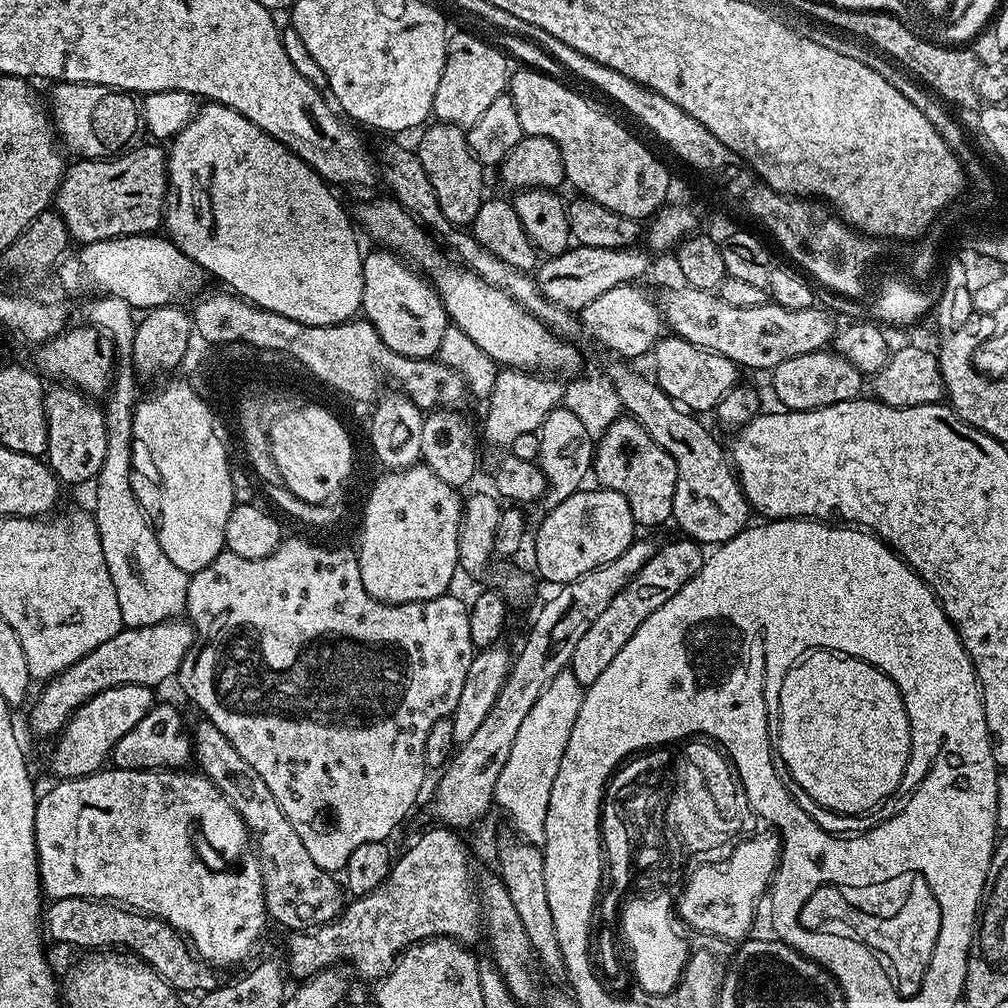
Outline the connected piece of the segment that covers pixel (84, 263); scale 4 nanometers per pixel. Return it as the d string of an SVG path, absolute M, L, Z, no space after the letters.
M119 236L77 247L77 252L72 252L59 265L60 284L68 292L96 292L92 294L122 298L133 310L161 308L167 304L180 306L191 296L199 297L206 288L204 269L171 239L161 236Z

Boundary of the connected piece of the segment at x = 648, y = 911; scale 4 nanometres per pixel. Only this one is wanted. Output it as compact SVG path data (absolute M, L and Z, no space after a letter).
M658 892L650 896L640 896L638 898L631 897L626 903L627 906L622 916L622 928L624 936L630 946L632 952L632 964L630 966L632 974L639 986L648 994L662 996L664 994L671 995L676 984L680 980L680 976L684 969L684 964L690 955L690 948L687 948L685 940L680 936L675 926L670 920L670 908L674 906L674 898L664 892Z

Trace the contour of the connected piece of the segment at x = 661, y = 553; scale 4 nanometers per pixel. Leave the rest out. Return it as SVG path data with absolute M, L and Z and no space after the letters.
M679 539L657 547L650 562L646 562L646 566L638 570L634 579L616 593L610 606L606 606L606 610L602 610L602 614L594 618L590 630L582 634L578 646L574 646L570 665L570 671L580 684L587 686L598 682L598 678L602 678L602 670L606 670L606 666L614 662L618 650L622 650L622 646L626 646L626 642L634 638L634 630L638 630L638 626L642 626L642 622L646 622L646 618L650 618L650 614L654 614L654 610L658 610L662 602L670 602L670 598L674 598L674 594L678 594L678 590L682 590L682 586L686 586L686 582L690 582L690 578L694 578L698 570L702 570L706 559L705 549L694 540Z

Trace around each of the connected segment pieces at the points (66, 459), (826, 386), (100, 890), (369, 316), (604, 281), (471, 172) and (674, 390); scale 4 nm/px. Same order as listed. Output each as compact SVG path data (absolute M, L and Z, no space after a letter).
M63 382L52 387L44 394L44 413L48 427L46 463L56 479L65 485L95 481L96 475L102 470L102 458L106 458L104 409L79 388Z
M821 350L810 354L798 354L798 358L786 358L777 368L771 369L772 392L781 409L805 412L822 406L834 406L838 402L857 399L860 387L866 383L863 372L835 350Z
M108 766L89 776L56 782L56 785L45 796L43 793L37 799L34 814L34 838L36 839L36 859L40 865L40 887L49 901L62 898L86 898L87 900L115 902L123 907L143 912L146 916L156 916L160 920L165 920L171 928L175 928L181 936L187 939L200 959L207 960L217 970L225 970L224 968L232 968L235 964L242 963L251 954L252 947L259 942L260 935L264 932L264 924L269 923L264 901L260 857L256 855L255 843L248 827L242 822L238 810L234 810L234 806L226 802L226 798L213 786L207 776L196 770L188 771L142 768L126 770Z
M375 250L364 256L362 266L362 309L363 319L369 320L378 330L382 342L391 352L399 356L408 356L412 360L427 360L436 356L438 346L442 346L442 334L446 334L448 325L448 311L440 300L431 283L411 263L405 262L397 253L391 250Z
M576 244L569 246L562 254L545 259L535 269L534 279L540 293L554 302L554 306L562 306L578 314L586 306L590 306L594 298L606 294L606 290L614 290L614 286L619 284L639 281L639 276L644 276L647 272L648 256L640 246L599 248Z
M431 124L433 125L423 134L418 146L416 145L416 153L426 169L431 186L434 187L443 216L456 227L464 228L471 225L485 197L482 178L484 168L474 158L469 148L467 133L463 129L453 124Z
M675 334L661 335L650 353L650 360L656 363L654 379L657 386L667 392L675 404L693 414L711 413L716 403L738 383L738 365L730 362L730 358L694 346Z

